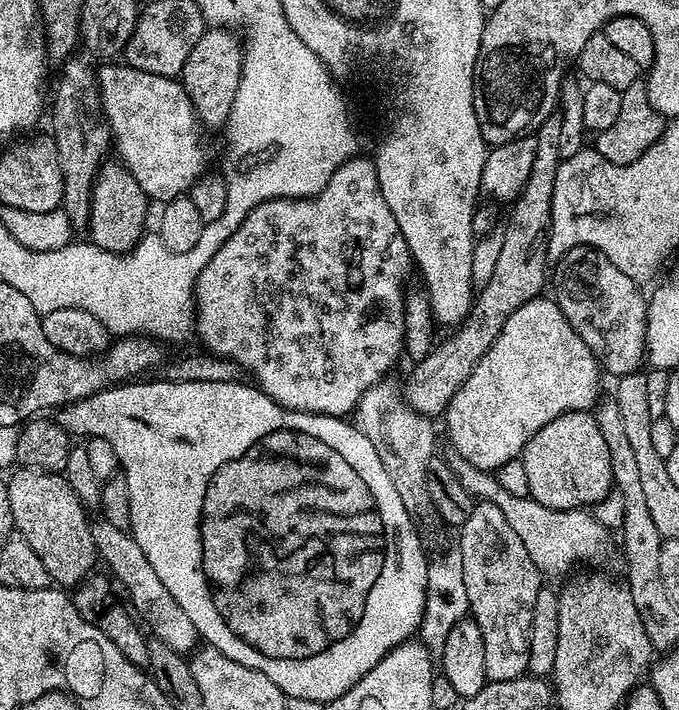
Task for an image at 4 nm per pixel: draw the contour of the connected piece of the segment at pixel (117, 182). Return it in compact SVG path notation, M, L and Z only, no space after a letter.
M108 158L100 165L96 181L92 187L92 201L90 202L90 218L86 229L90 234L91 243L97 244L102 250L111 252L128 252L135 248L140 237L145 235L144 223L148 220L148 196L134 182L134 174L119 159Z

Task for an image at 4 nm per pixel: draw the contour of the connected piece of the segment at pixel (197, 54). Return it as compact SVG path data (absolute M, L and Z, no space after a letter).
M212 26L203 32L190 50L190 58L182 73L182 83L196 111L196 118L205 129L223 129L234 106L234 94L238 94L238 82L242 74L244 50L242 40L235 31L224 26Z

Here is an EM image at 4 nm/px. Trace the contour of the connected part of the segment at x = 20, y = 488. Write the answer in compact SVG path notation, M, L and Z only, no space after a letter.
M20 466L11 475L7 477L8 497L15 531L34 546L34 554L45 564L53 585L64 590L75 589L93 575L95 568L92 567L98 564L92 524L84 513L86 505L59 472Z

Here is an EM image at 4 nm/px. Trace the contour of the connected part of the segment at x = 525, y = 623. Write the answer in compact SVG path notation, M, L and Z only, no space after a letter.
M489 500L476 502L470 518L458 528L460 557L462 558L462 582L466 582L466 598L471 619L482 630L482 642L486 646L486 674L489 680L509 680L529 672L541 678L547 677L554 666L554 654L558 650L558 602L555 591L544 588L540 592L542 573L534 566L522 538L506 522L502 510Z

